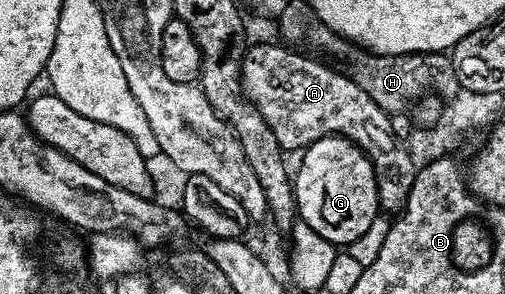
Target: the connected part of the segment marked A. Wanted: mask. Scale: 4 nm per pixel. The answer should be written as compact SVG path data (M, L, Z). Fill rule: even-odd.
M282 44L277 45L254 46L251 50L249 47L242 60L241 80L246 99L258 109L260 116L264 116L268 128L272 130L272 136L276 136L278 145L283 151L297 150L298 152L326 135L347 138L366 154L374 166L379 207L383 211L401 211L408 200L408 192L412 192L412 180L416 169L403 139L398 139L394 135L394 126L390 123L393 122L391 115L384 113L380 104L376 104L376 100L372 100L372 96L368 96L368 92L364 92L364 88L360 88L360 84L356 84L353 78L341 69L333 70L332 67L317 62L317 60L322 61L317 57L307 56L297 49L287 48Z

